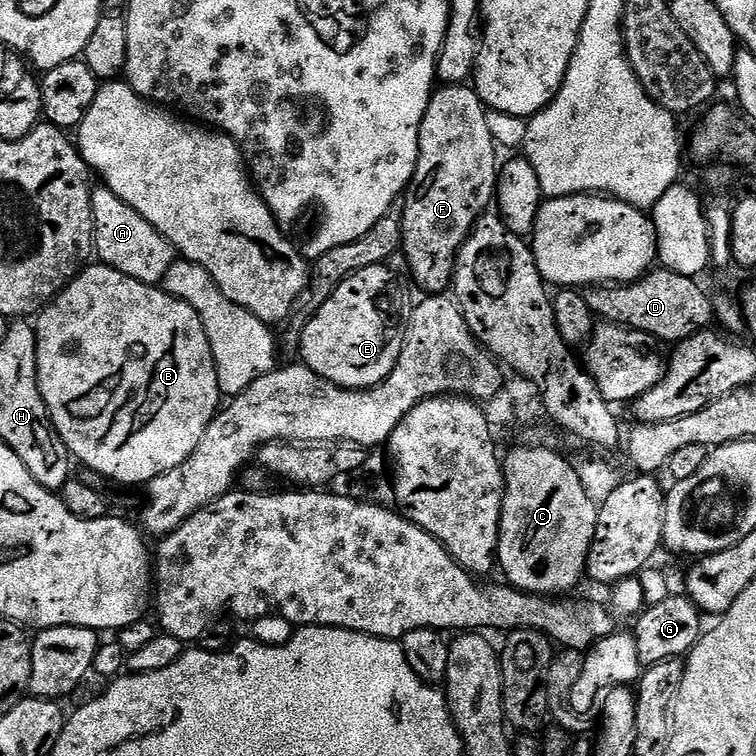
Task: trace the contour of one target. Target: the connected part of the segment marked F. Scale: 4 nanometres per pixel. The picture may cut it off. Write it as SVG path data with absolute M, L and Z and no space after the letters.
M440 86L433 91L432 100L422 118L416 172L402 200L402 256L408 259L412 280L424 294L444 294L453 287L456 256L472 235L472 227L493 207L496 199L498 145L492 141L488 114L489 109L484 107L475 87Z

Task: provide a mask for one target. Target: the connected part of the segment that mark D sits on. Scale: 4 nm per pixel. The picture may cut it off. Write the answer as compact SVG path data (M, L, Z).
M660 266L630 286L589 287L586 297L593 313L601 321L632 329L633 332L644 332L660 342L679 342L696 332L705 331L714 320L713 297L708 297L696 283L693 278L668 272Z

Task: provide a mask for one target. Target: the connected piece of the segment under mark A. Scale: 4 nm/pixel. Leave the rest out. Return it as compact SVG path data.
M93 187L92 209L96 231L95 259L107 268L118 270L126 278L153 286L163 285L166 274L178 259L172 243L162 238L162 234L158 234L158 230L154 230L154 226L150 226L142 214L138 214L138 210L126 206L126 202L122 202L122 198L118 198L118 194L108 188Z

